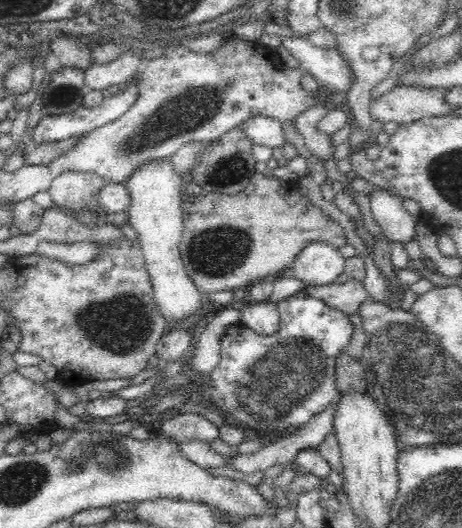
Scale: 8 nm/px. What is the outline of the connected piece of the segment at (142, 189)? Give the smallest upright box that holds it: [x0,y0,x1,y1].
[121,158,205,330]

